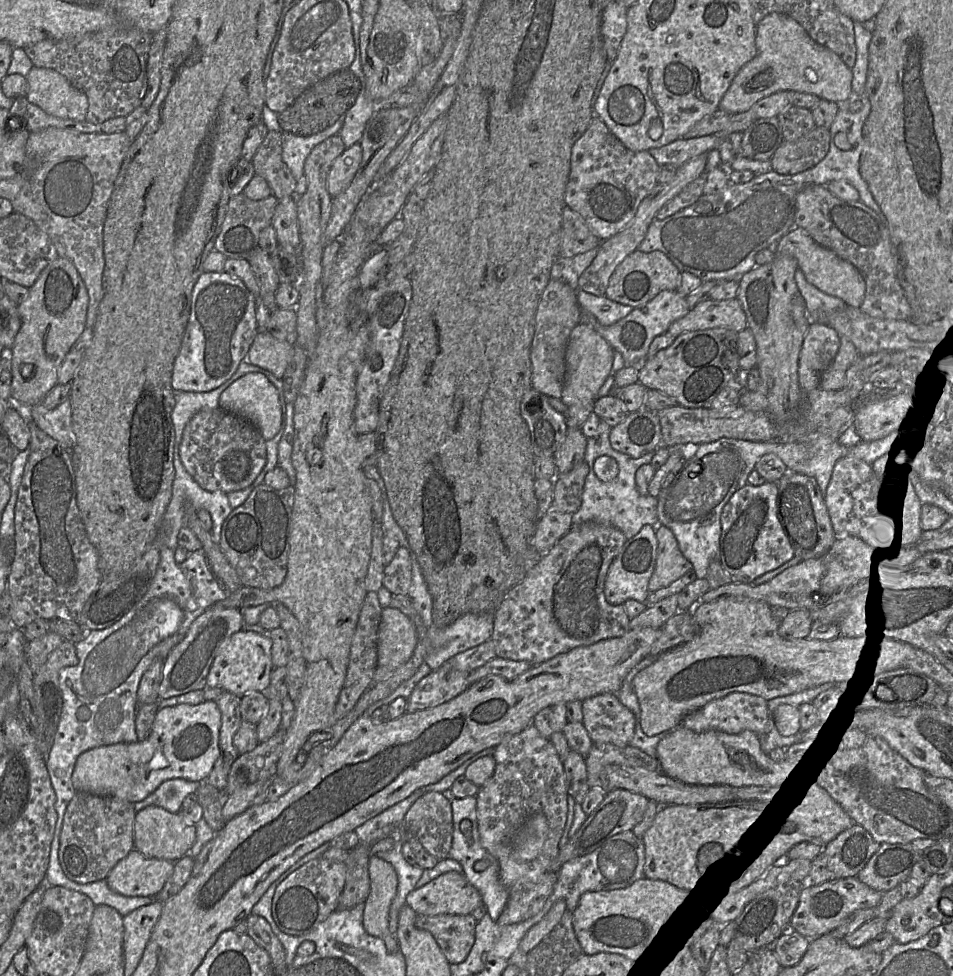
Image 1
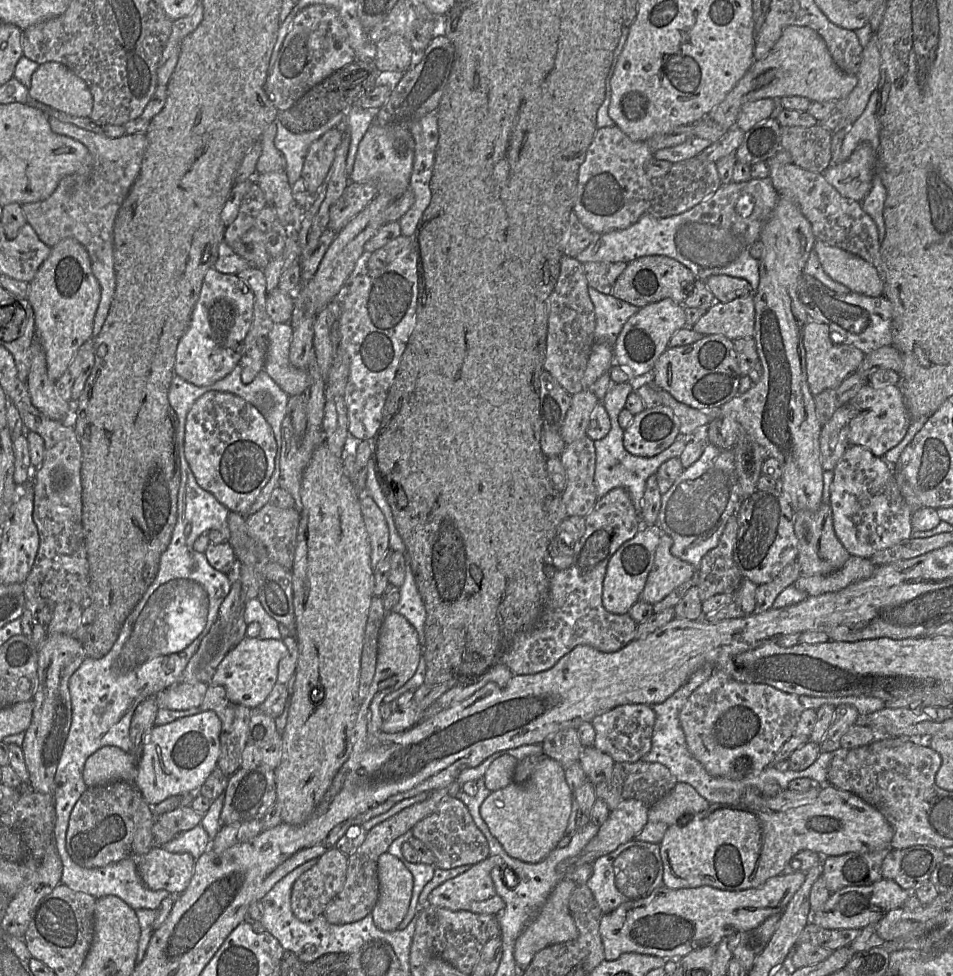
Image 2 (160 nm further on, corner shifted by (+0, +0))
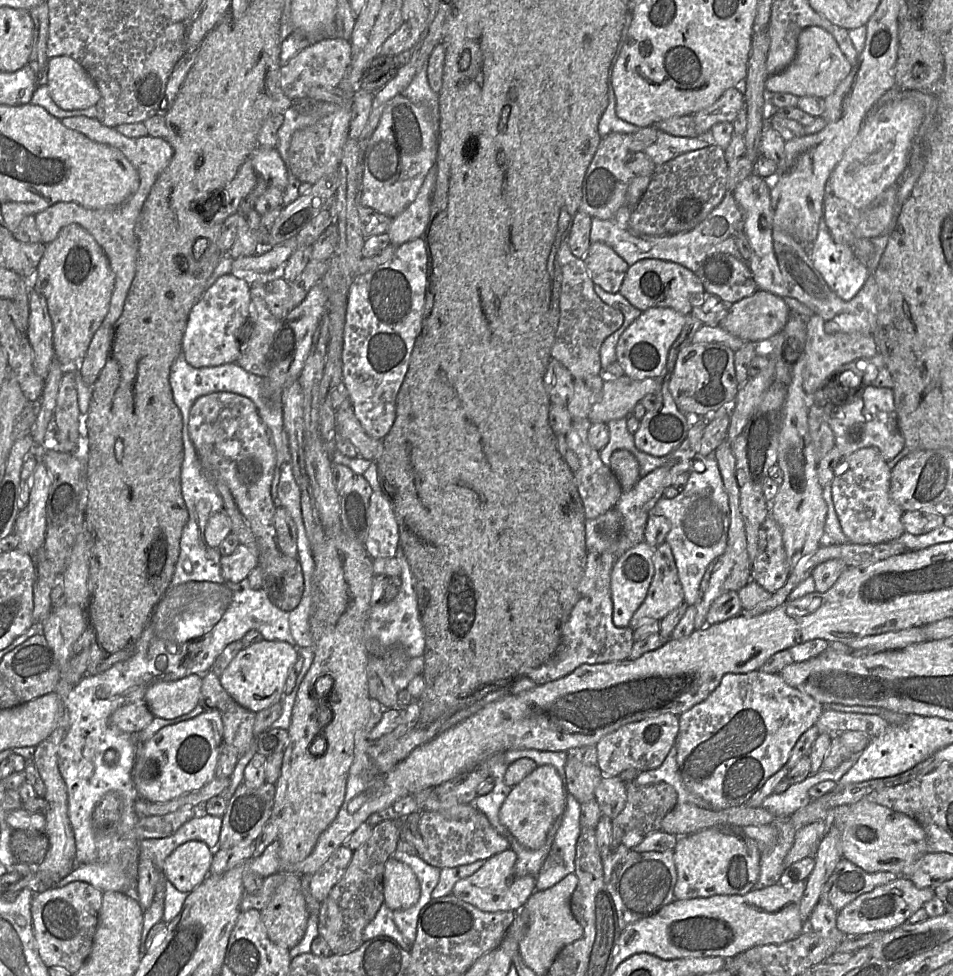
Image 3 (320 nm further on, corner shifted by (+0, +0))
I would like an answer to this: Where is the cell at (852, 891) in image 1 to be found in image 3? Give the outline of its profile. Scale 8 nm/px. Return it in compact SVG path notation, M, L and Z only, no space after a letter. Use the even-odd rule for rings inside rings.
M905 876L861 894L837 913L837 928L846 935L891 931L908 921L908 918L935 897L933 888L918 888Z

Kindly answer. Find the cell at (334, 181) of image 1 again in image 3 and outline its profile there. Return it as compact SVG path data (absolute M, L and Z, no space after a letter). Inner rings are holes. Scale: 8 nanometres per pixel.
M398 94L384 108L364 154L359 201L375 211L395 218L417 197L423 182L437 162L438 123L429 108Z

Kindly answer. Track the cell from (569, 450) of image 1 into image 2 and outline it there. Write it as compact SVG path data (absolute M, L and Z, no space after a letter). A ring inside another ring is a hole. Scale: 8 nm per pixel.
M583 388L572 395L570 408L560 430L566 444L570 444L587 435L594 408L601 401L592 389Z

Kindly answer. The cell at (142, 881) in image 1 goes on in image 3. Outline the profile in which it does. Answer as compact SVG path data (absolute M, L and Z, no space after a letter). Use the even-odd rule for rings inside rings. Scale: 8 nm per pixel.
M188 841L165 860L162 874L177 890L191 893L210 874L213 851L201 841Z

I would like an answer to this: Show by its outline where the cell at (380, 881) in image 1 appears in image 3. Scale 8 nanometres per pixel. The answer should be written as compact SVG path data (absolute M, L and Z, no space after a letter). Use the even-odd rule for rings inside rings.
M393 857L385 863L384 905L391 911L405 910L414 905L420 885L412 869Z

